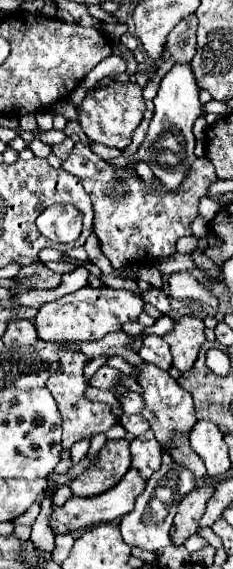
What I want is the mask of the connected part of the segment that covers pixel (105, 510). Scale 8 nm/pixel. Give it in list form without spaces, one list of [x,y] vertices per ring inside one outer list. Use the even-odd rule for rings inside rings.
[[[130,467],[130,471],[120,479],[118,485],[114,485],[112,489],[108,489],[106,493],[92,497],[92,499],[84,499],[84,497],[70,497],[64,507],[56,507],[52,505],[52,515],[50,515],[50,525],[54,529],[54,533],[62,533],[64,529],[86,529],[86,527],[94,527],[98,523],[110,523],[120,519],[122,515],[126,515],[128,511],[132,511],[136,495],[140,495],[146,487],[146,479],[136,473],[136,467]]]

